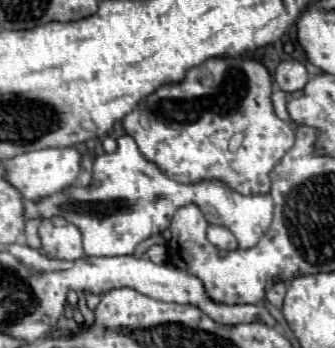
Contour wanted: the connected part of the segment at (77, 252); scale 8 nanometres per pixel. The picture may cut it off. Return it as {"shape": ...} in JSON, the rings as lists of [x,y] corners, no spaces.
{"shape":[[[63,217],[43,219],[39,225],[39,239],[43,251],[53,259],[73,261],[81,257],[81,233]]]}

